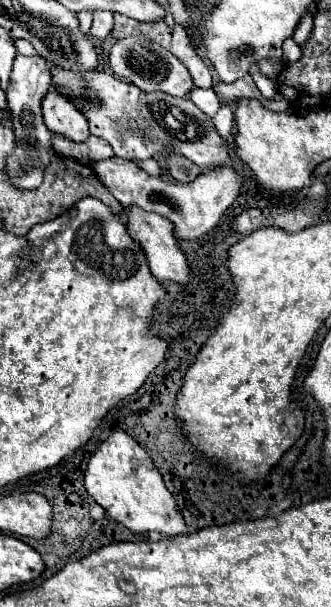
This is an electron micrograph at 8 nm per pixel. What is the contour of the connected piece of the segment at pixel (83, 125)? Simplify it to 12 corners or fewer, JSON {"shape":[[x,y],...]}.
{"shape":[[47,92],[41,108],[49,132],[89,138],[87,120],[65,96]]}

